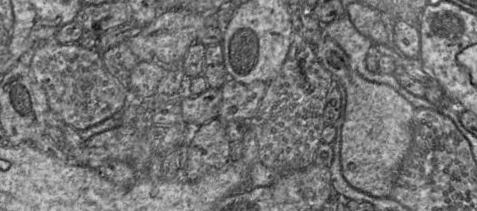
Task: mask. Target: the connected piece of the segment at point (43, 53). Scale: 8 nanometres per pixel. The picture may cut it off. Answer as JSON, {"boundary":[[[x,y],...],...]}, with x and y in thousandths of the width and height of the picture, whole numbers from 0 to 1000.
{"boundary":[[[113,185],[78,213],[59,261],[61,313],[96,441],[103,517],[161,621],[231,559],[266,493],[268,422],[226,346],[212,261],[201,232],[176,227],[161,199],[130,213]]]}

